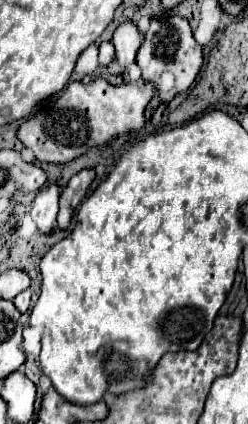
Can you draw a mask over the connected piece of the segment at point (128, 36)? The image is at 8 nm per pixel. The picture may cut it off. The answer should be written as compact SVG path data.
M124 22L114 32L114 48L116 48L116 60L122 68L128 68L136 62L136 54L140 48L140 32L134 24Z

